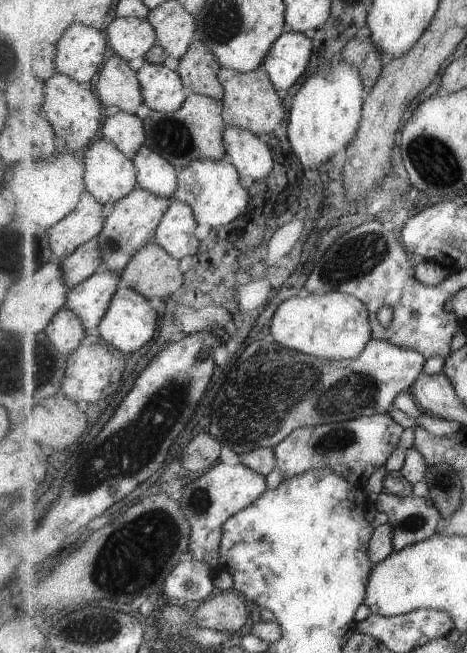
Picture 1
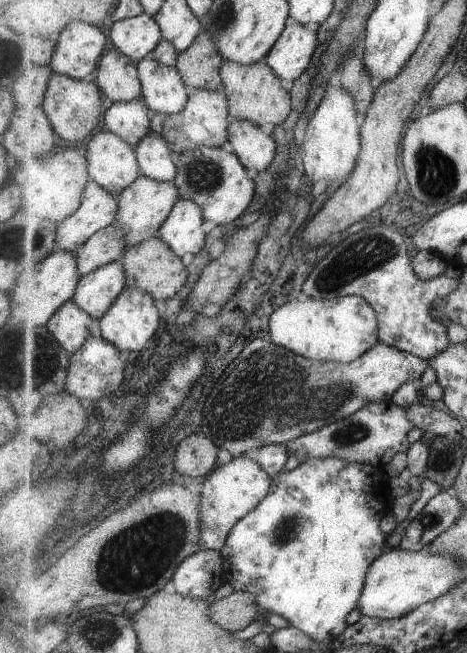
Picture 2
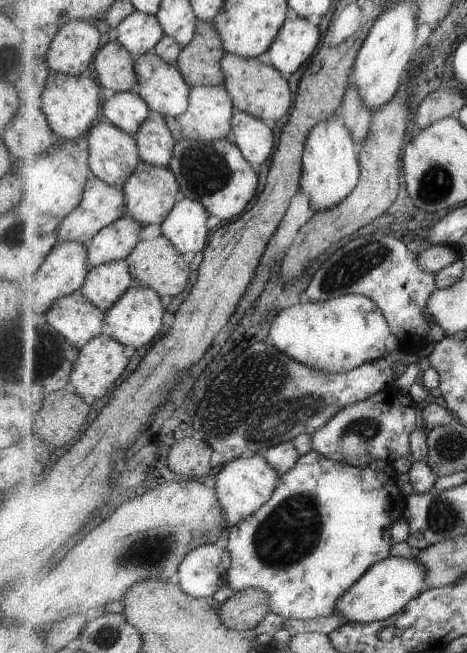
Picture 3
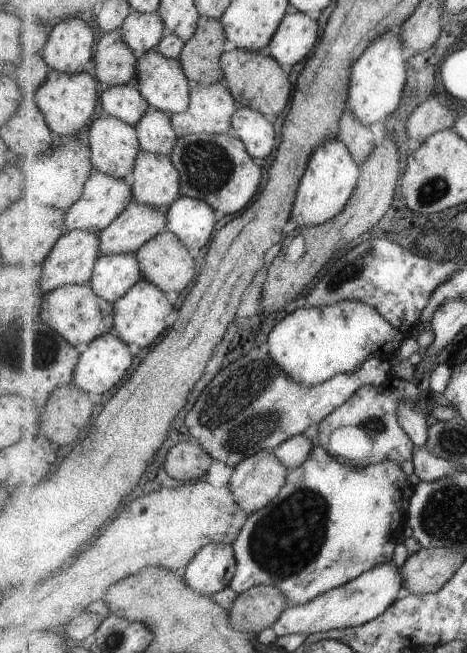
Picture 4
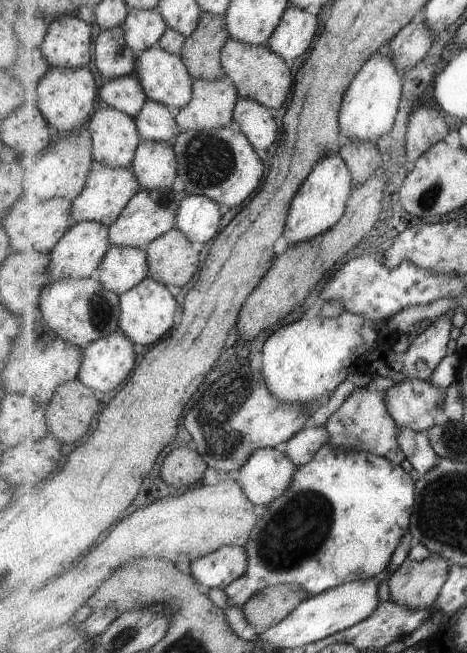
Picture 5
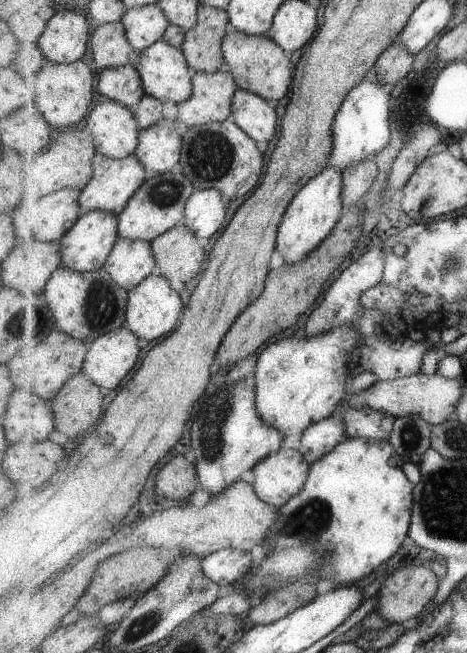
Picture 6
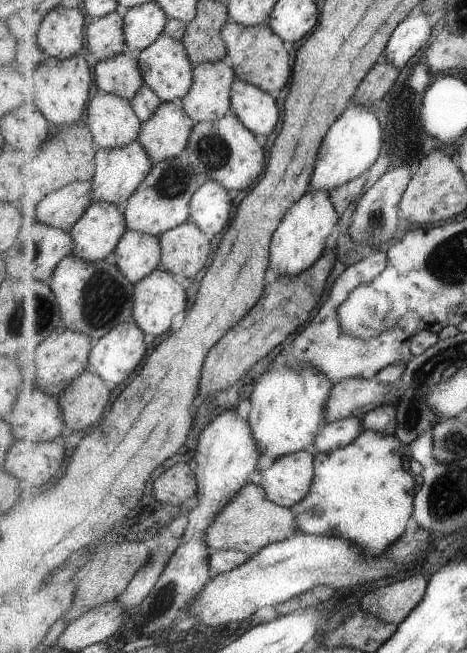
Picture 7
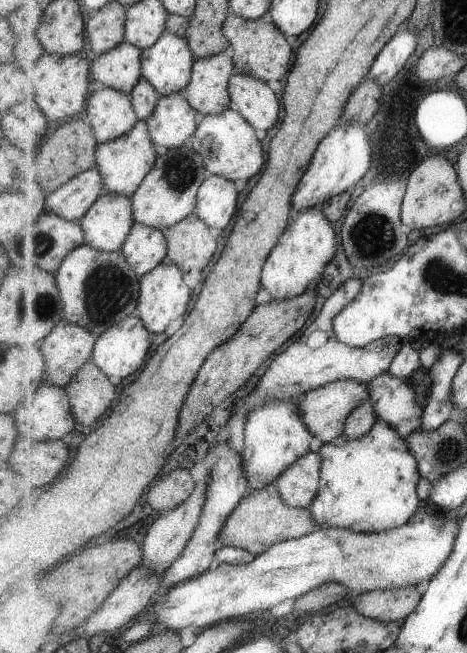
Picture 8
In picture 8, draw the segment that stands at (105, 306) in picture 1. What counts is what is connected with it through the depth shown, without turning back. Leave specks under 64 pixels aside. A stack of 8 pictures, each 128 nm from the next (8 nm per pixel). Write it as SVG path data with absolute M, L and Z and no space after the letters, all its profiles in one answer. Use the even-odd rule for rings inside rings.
M136 222L120 251L125 254L137 276L142 277L167 261L168 250L168 240L161 229Z

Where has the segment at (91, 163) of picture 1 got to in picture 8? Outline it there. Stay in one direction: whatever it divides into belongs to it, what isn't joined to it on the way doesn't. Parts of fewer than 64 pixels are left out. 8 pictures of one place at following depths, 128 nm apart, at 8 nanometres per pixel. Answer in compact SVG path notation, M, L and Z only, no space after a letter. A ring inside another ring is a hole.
M100 85L89 97L85 122L91 126L98 143L107 143L129 134L140 118L130 95Z

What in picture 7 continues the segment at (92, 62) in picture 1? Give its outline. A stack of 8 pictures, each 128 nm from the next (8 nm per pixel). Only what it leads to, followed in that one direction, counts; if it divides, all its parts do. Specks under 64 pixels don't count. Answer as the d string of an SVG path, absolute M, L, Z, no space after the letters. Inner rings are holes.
M57 6L43 18L36 40L49 57L65 60L74 57L85 46L85 19L79 6Z

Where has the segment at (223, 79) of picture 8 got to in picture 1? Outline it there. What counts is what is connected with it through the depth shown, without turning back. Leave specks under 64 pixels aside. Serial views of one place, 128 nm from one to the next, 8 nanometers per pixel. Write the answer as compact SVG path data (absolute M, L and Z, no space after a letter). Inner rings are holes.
M189 92L183 107L173 113L152 111L145 122L146 146L163 156L175 169L188 168L197 160L228 160L224 146L224 133L228 125L224 120L224 103Z

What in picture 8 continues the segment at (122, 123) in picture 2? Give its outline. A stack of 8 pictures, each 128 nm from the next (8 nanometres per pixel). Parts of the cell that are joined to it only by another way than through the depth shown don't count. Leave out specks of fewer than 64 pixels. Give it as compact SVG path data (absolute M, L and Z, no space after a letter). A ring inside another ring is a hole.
M126 41L101 54L93 61L93 80L99 85L109 86L129 95L144 78L143 51L139 46Z

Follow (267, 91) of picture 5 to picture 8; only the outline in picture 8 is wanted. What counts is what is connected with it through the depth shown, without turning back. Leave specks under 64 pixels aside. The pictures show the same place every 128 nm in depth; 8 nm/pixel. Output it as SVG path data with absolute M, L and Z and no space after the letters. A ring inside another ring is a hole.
M229 15L224 24L225 36L231 42L230 53L235 57L238 64L235 72L255 76L267 83L281 80L293 64L293 48L287 34L268 21L265 16L257 20L247 20L243 16Z

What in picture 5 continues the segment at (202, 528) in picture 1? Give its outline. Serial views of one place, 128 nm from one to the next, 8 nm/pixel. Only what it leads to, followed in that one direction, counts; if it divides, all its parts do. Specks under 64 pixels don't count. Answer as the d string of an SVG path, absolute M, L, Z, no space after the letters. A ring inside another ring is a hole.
M281 448L257 450L238 472L237 480L257 509L271 504L291 488L299 466Z

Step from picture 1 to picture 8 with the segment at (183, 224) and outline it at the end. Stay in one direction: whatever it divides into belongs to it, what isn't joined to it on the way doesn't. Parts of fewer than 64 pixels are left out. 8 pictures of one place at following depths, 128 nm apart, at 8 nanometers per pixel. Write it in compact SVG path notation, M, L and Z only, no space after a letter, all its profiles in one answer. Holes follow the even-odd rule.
M210 176L198 192L196 214L209 228L225 230L238 214L237 197L234 182L225 176Z

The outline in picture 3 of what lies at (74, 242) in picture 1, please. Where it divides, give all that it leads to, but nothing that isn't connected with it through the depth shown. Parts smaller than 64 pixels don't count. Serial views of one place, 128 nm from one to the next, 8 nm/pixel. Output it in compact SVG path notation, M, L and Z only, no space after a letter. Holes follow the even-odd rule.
M93 176L89 179L85 188L84 199L79 207L60 222L60 242L73 240L85 244L88 240L95 238L103 228L107 228L126 214L127 200L123 188L119 189Z

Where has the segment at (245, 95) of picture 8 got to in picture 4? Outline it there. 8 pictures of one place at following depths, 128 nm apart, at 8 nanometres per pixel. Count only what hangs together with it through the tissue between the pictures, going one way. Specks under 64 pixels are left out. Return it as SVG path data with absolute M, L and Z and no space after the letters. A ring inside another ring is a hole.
M240 107L232 119L231 133L239 138L253 159L264 159L277 148L277 130L261 112Z

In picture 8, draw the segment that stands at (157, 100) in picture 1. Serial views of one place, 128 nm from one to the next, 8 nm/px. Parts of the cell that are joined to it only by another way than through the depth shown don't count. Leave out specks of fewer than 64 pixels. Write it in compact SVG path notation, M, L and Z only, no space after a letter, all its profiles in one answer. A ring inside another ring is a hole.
M167 30L153 46L144 49L143 76L145 79L150 80L160 96L183 92L191 82L193 65L196 63L196 59L197 56L193 54L187 38Z

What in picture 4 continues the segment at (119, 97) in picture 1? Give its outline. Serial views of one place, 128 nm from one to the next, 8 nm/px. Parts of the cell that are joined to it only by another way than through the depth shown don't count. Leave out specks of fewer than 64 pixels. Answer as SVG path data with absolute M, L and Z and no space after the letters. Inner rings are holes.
M119 29L105 33L97 44L97 79L104 88L133 84L137 60L136 54L124 42Z

